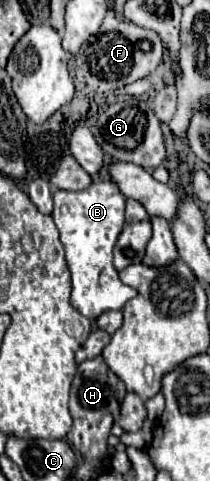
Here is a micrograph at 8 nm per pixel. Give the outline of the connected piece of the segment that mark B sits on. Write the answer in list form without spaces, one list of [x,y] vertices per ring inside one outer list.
[[[110,180],[92,182],[86,190],[54,192],[52,218],[60,232],[60,242],[66,250],[66,262],[72,274],[70,304],[86,318],[94,320],[104,310],[120,310],[138,292],[118,278],[112,264],[112,248],[124,226],[124,196]]]

